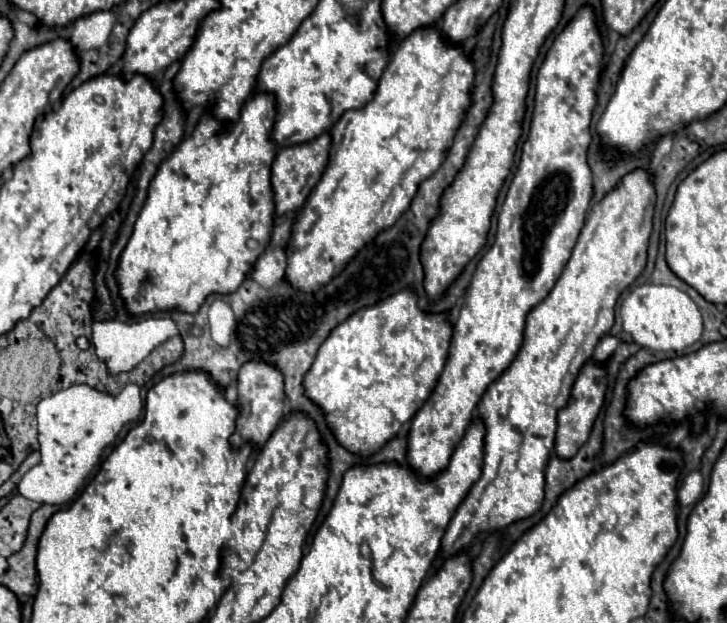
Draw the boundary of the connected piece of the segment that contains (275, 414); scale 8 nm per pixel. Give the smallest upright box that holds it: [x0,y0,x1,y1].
[231,362,285,446]

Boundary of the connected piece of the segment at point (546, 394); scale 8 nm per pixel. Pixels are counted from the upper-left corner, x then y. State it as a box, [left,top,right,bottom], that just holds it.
[441,168,655,556]

